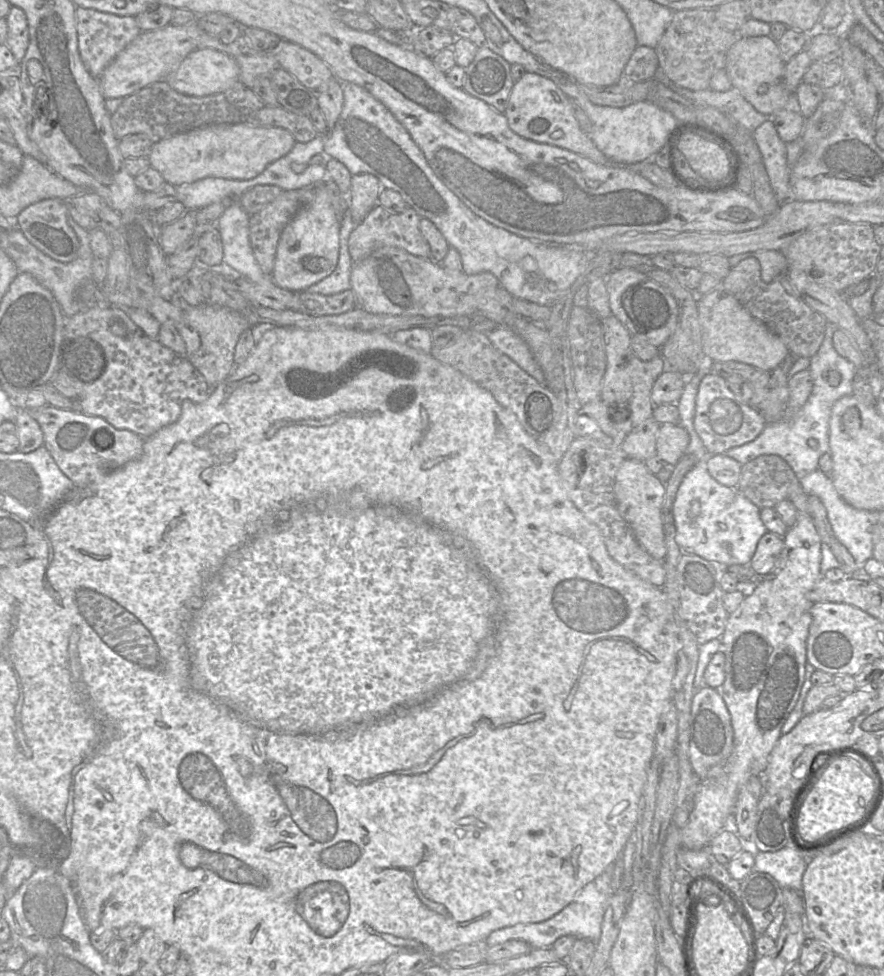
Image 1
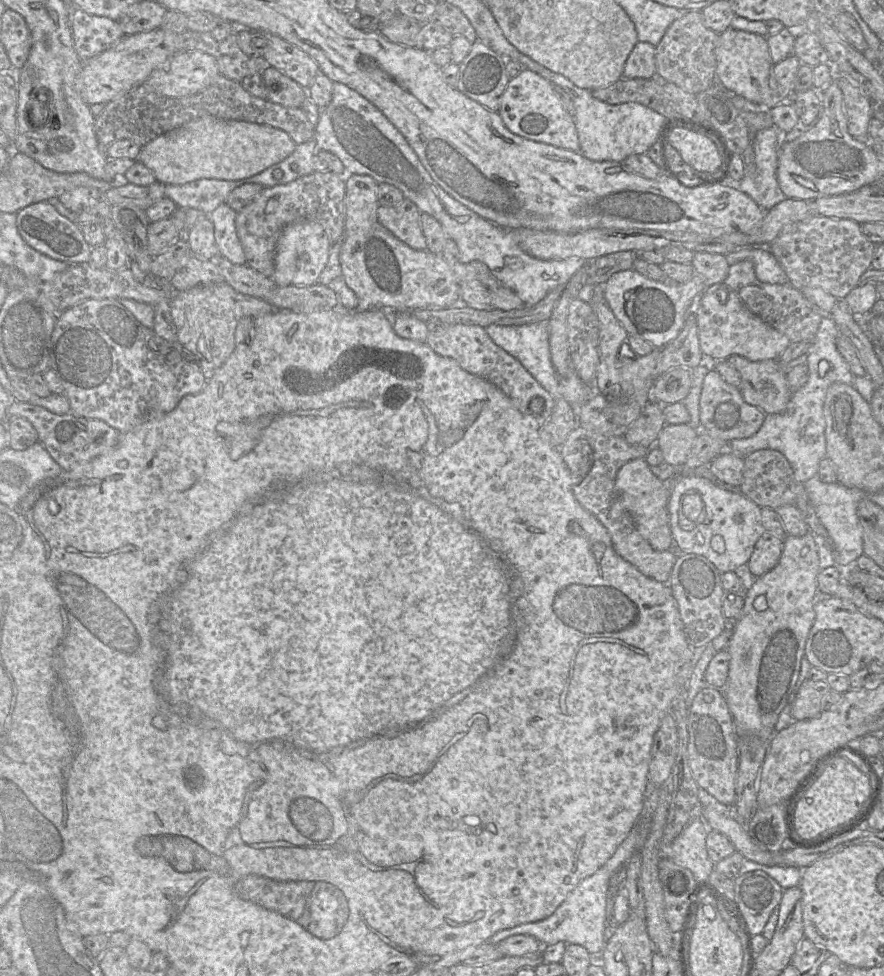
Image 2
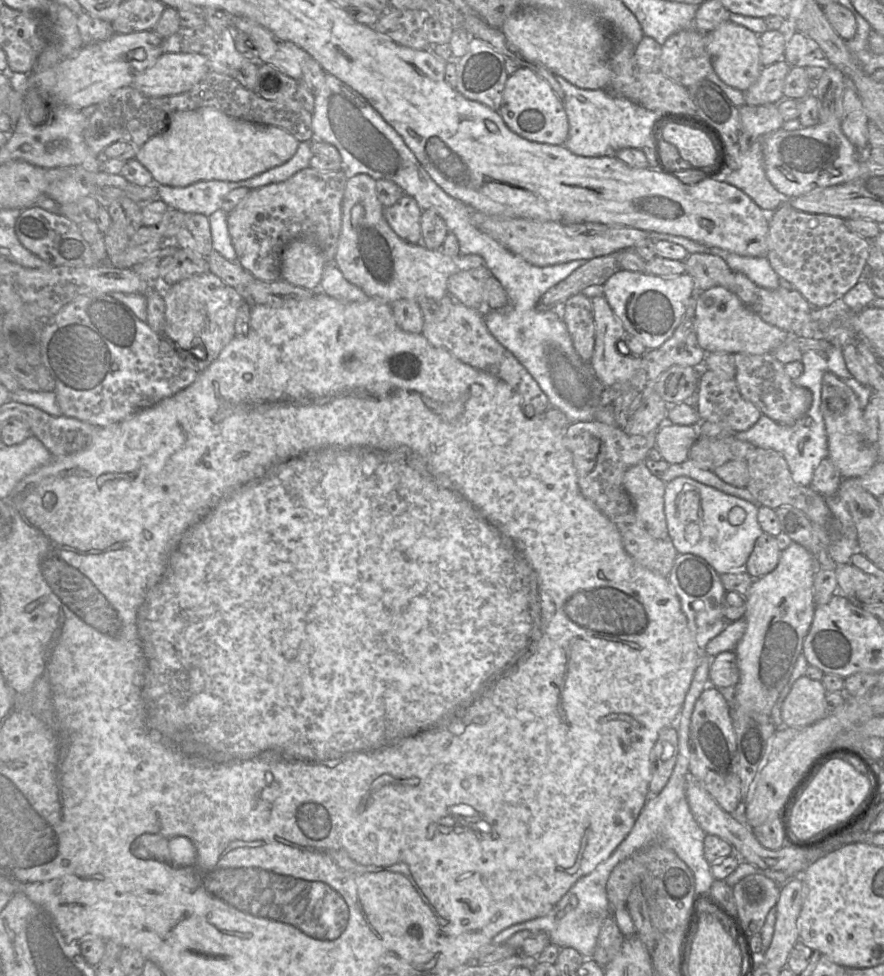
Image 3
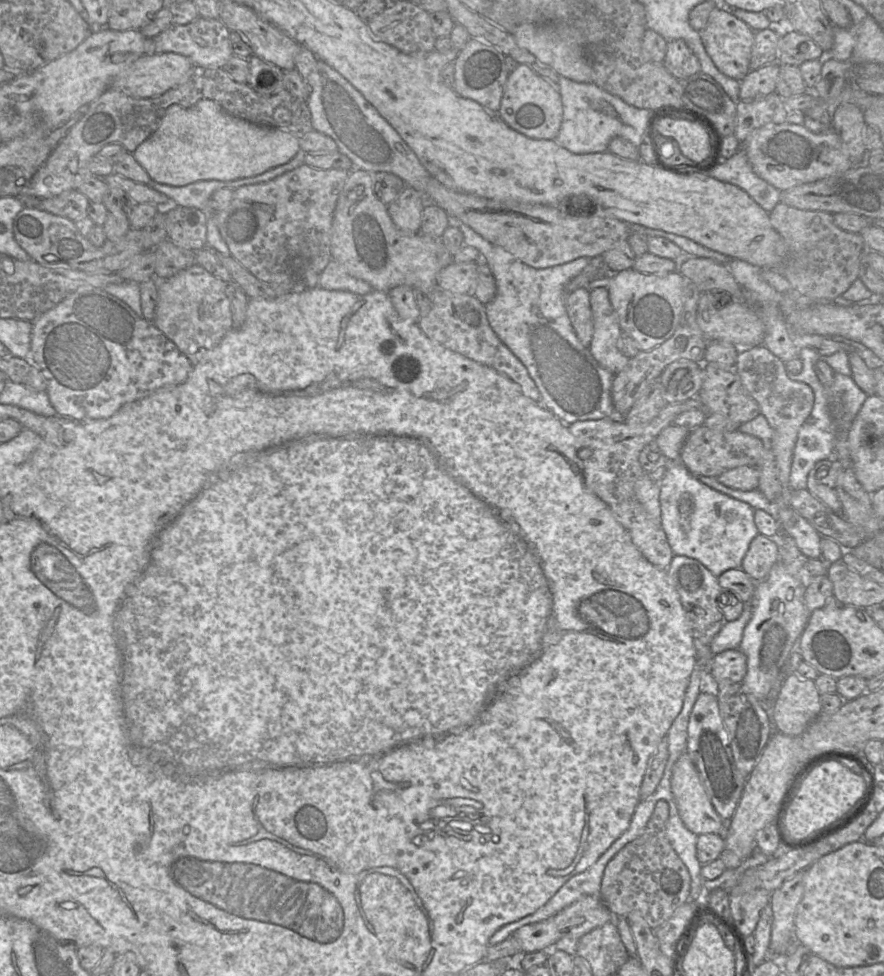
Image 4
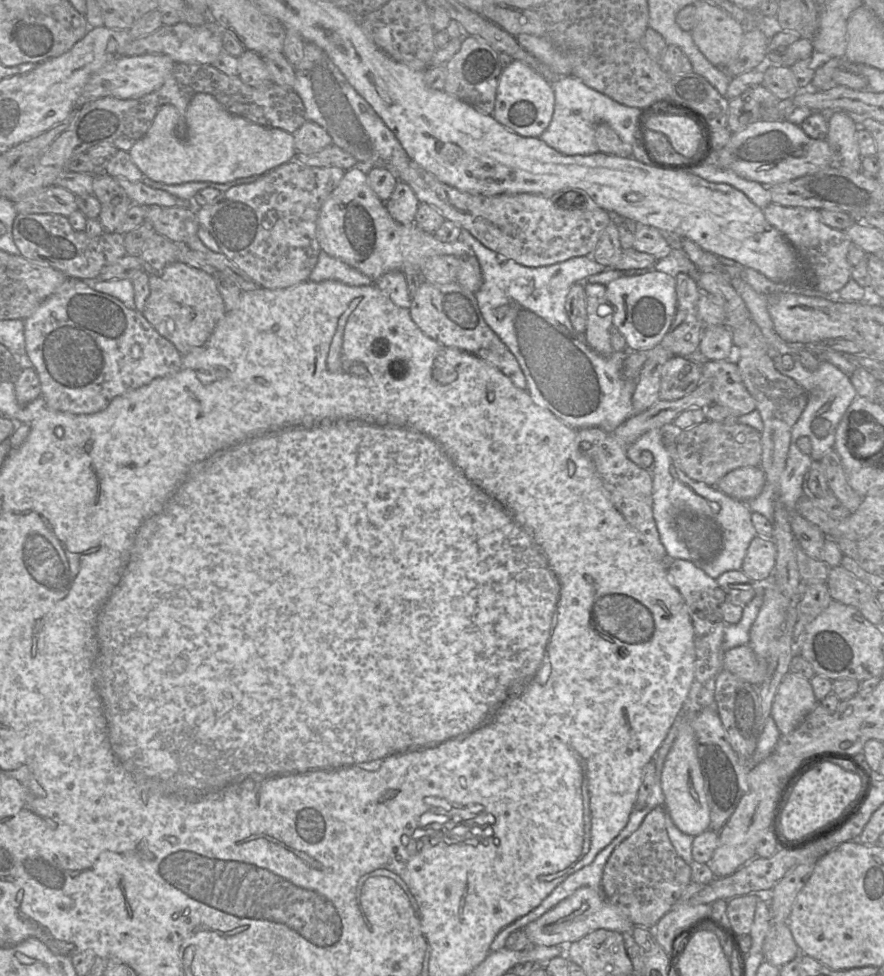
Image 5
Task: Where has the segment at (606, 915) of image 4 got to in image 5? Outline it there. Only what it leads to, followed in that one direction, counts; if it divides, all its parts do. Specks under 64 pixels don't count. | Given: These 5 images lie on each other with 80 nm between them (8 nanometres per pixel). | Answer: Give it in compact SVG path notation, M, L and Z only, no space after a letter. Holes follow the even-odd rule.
M581 887L541 917L525 925L523 930L532 945L554 946L570 944L599 928L632 934L634 927L628 916L611 903L600 889Z

